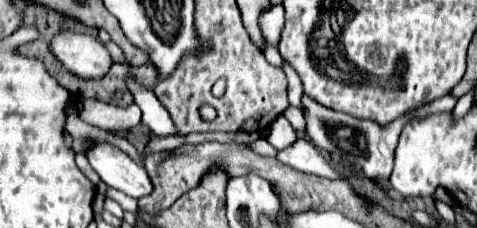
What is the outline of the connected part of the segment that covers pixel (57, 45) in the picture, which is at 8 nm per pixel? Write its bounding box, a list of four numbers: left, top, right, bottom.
[51,31,113,79]

